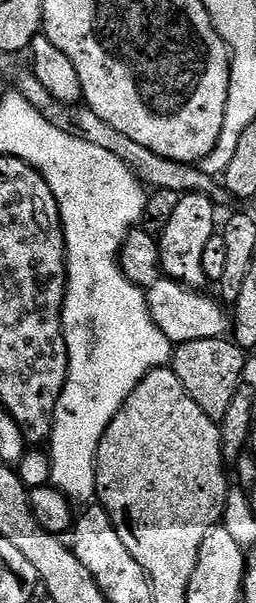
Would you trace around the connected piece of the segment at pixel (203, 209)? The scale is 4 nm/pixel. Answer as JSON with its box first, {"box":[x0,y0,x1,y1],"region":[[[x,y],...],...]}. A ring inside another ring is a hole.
{"box":[159,193,219,291],"region":[[[186,193],[179,199],[179,207],[175,207],[174,213],[171,215],[171,219],[167,224],[160,230],[159,233],[159,244],[161,247],[161,272],[170,281],[177,281],[180,285],[186,285],[189,289],[196,289],[198,291],[204,290],[206,288],[207,282],[205,279],[205,272],[203,271],[203,251],[207,247],[207,242],[214,237],[219,229],[219,221],[217,225],[217,209],[218,206],[215,204],[214,200],[207,194],[201,193]]]}

